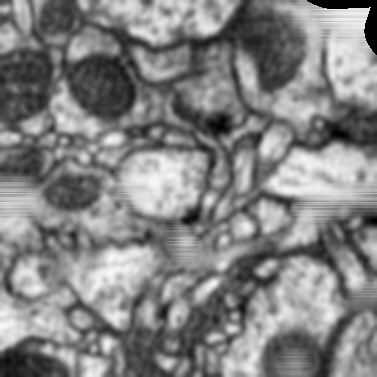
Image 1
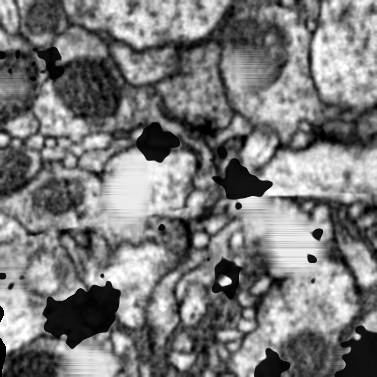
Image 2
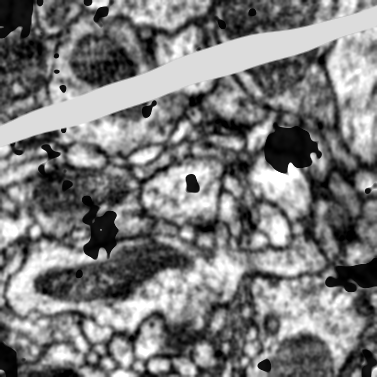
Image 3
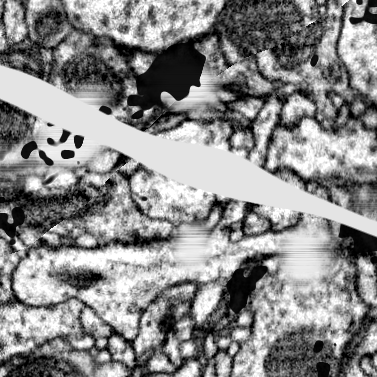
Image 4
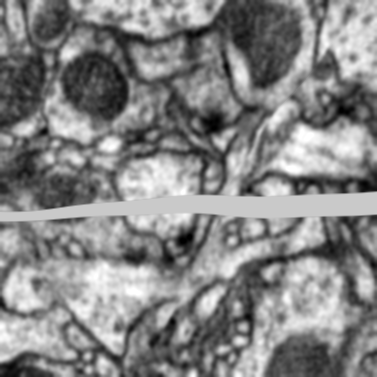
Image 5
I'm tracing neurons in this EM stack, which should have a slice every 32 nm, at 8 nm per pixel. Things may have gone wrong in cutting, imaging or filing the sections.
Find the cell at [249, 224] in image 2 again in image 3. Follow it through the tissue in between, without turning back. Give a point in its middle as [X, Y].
[257, 240]

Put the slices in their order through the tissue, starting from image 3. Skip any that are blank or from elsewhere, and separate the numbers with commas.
3, 4, 5, 1, 2

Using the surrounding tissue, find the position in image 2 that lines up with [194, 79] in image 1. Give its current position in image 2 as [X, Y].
[180, 81]

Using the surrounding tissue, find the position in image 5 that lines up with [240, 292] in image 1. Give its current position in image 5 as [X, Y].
[247, 300]

